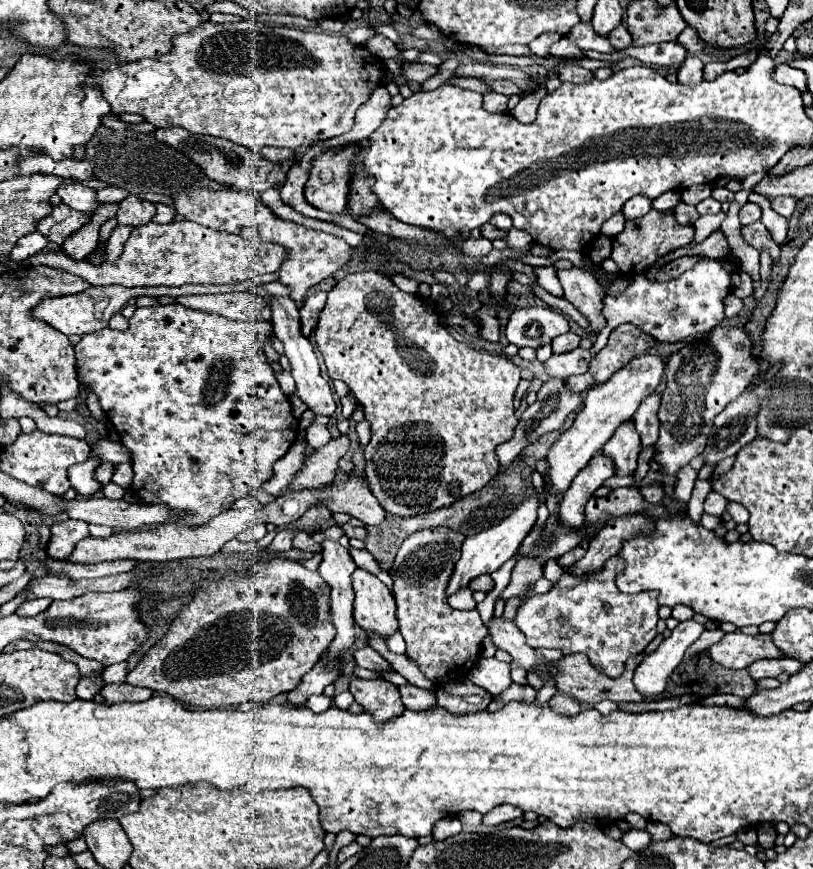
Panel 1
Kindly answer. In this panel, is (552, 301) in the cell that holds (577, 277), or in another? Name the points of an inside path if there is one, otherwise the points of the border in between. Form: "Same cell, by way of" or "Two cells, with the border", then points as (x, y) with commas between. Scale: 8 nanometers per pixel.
Two cells, with the border (564, 297), (565, 300), (571, 302), (589, 320), (596, 334)

